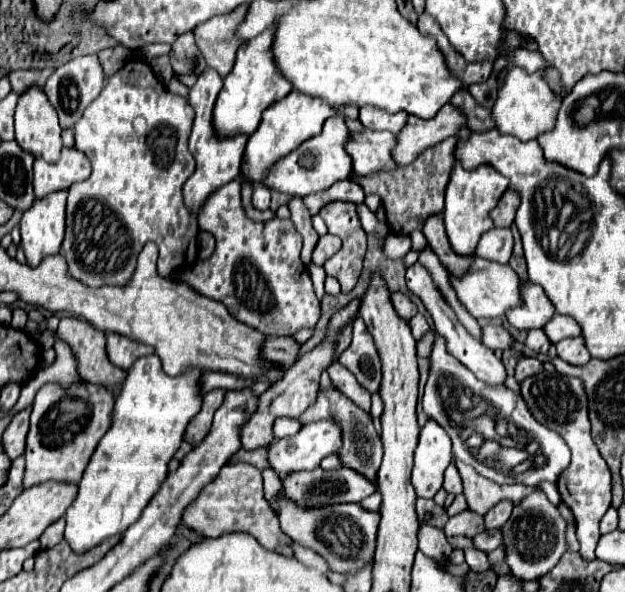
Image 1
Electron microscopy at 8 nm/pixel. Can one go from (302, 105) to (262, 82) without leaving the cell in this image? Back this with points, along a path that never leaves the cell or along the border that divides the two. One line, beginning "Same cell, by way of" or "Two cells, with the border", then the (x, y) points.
Two cells, with the border (249, 135), (252, 135), (258, 129), (262, 114), (273, 103), (279, 102), (282, 98), (287, 98), (293, 89)

